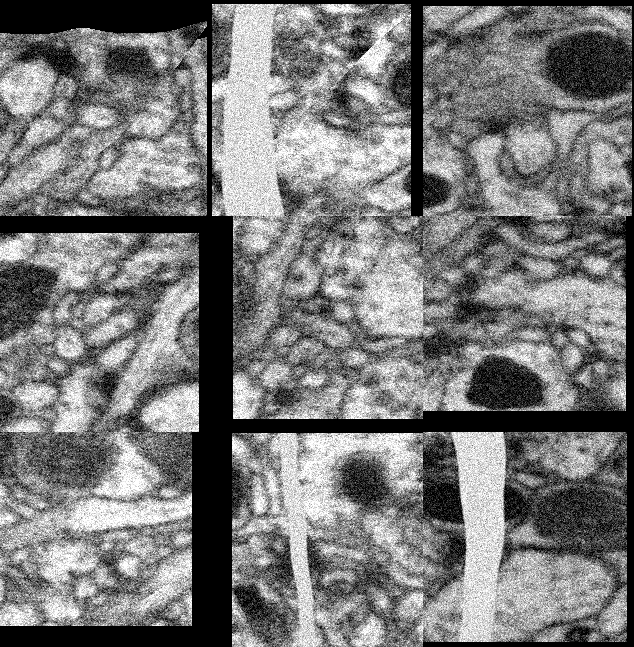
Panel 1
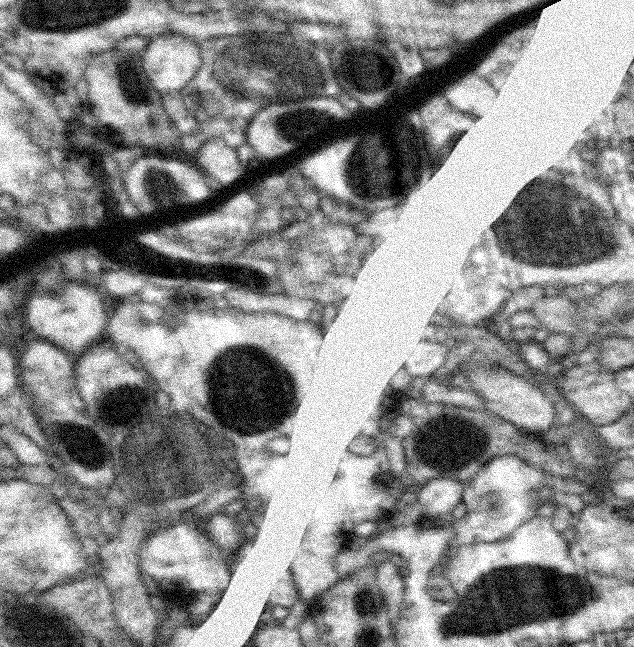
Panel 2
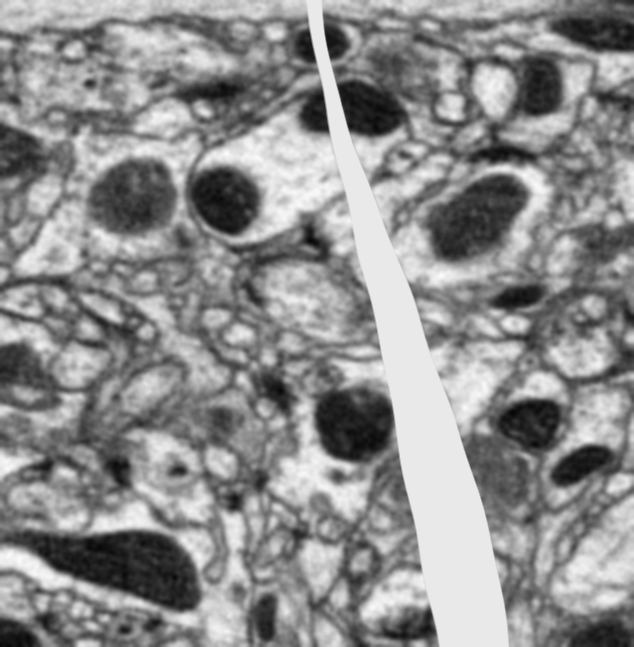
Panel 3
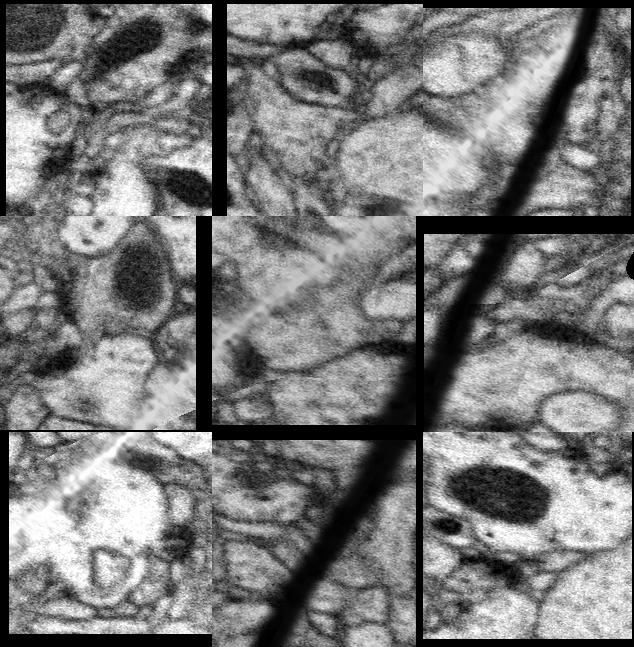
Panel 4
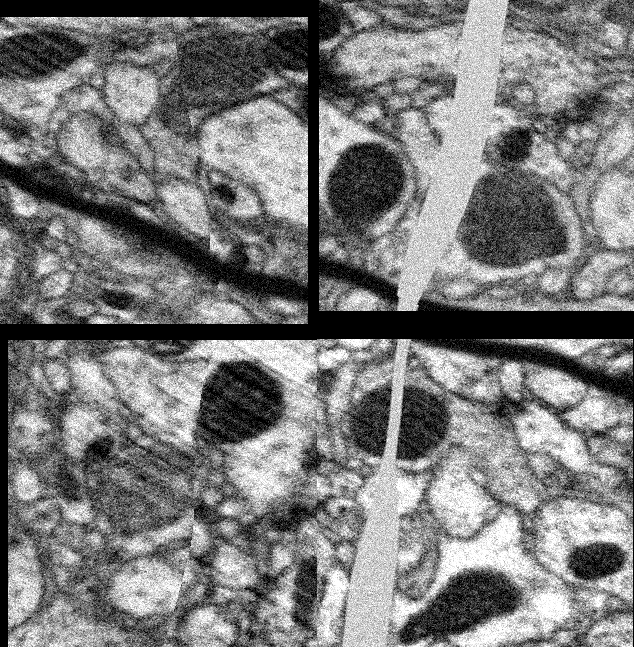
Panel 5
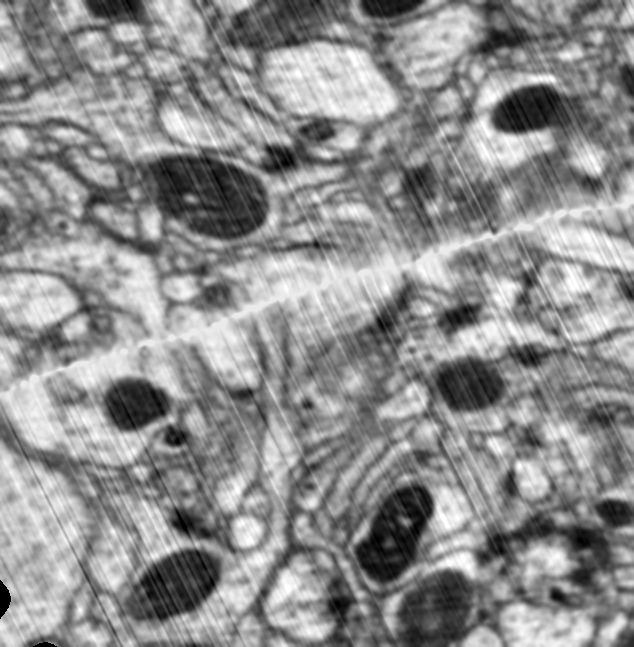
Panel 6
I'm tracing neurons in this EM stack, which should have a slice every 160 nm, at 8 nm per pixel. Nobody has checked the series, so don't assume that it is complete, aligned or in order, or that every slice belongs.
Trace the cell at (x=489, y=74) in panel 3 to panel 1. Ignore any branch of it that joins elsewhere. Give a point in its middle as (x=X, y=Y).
(x=27, y=85)

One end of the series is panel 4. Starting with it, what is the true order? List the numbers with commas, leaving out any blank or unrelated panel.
4, 6, 1, 5, 2, 3

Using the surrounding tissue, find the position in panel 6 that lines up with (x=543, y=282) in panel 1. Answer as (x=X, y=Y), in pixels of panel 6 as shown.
(x=508, y=12)

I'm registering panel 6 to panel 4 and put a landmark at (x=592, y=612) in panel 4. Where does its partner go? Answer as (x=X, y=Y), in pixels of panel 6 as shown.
(x=52, y=511)

